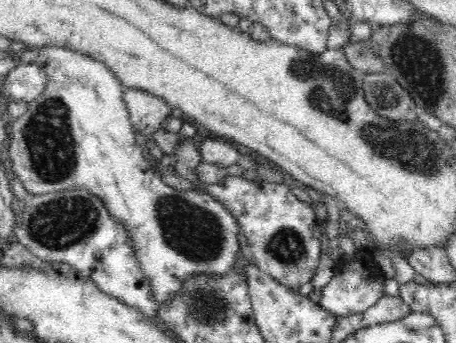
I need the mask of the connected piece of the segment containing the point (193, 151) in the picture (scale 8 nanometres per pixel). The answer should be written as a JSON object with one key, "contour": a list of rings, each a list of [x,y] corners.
{"contour":[[[184,137],[174,154],[177,157],[177,175],[192,182],[196,188],[206,190],[231,209],[240,233],[250,244],[253,261],[261,272],[289,289],[311,283],[320,263],[321,240],[319,221],[309,203],[297,198],[291,187],[283,182],[268,182],[260,178],[249,181],[244,177],[228,175],[226,184],[222,187],[203,184],[195,169],[201,158],[197,142],[193,141],[192,137]]]}

